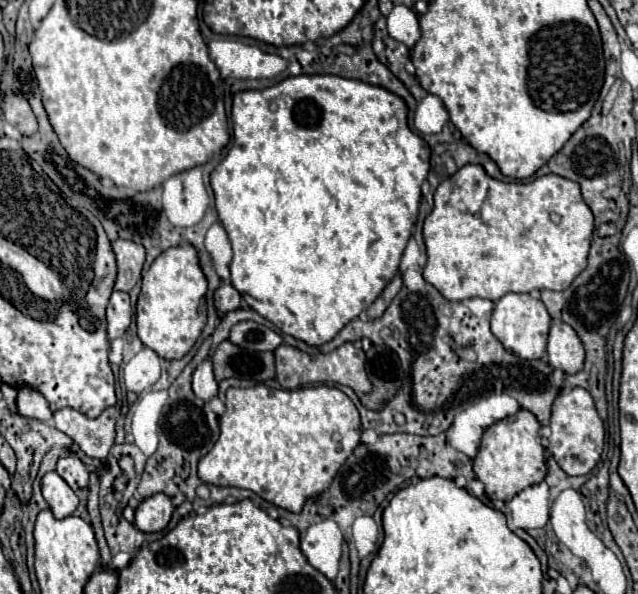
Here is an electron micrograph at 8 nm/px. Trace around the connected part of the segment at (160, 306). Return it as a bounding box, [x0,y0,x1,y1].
[136,244,208,360]

